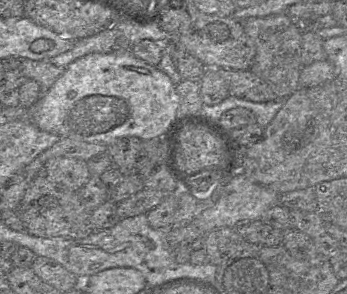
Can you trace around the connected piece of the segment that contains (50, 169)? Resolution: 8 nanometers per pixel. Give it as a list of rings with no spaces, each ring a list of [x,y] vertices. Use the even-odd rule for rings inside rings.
[[[67,157],[49,159],[42,174],[72,191],[78,191],[91,178],[86,161]]]

